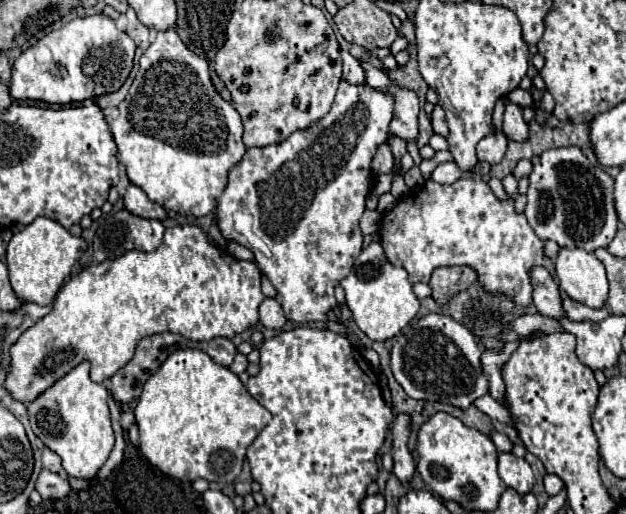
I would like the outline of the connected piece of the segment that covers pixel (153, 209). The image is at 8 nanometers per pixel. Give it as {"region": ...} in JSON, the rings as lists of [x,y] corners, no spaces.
{"region":[[[131,184],[127,188],[123,200],[125,200],[125,208],[131,210],[131,214],[139,214],[141,218],[159,218],[159,220],[167,218],[165,208],[159,206],[159,204],[155,204],[155,202],[151,202],[147,198],[147,194],[139,186]]]}

